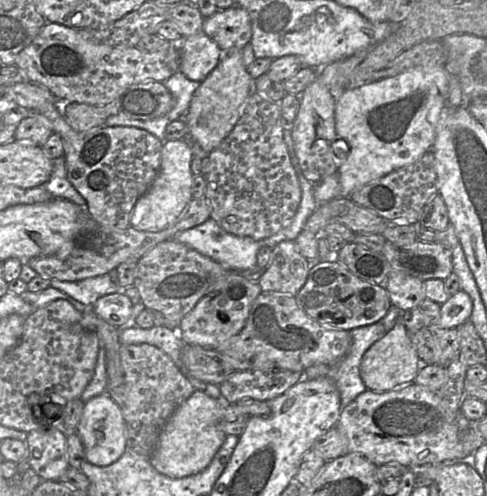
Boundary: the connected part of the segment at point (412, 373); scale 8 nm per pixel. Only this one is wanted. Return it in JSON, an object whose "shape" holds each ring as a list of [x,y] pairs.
{"shape":[[[401,315],[394,327],[364,353],[360,364],[360,376],[368,390],[385,392],[400,389],[414,382],[420,368],[421,360],[402,322]]]}

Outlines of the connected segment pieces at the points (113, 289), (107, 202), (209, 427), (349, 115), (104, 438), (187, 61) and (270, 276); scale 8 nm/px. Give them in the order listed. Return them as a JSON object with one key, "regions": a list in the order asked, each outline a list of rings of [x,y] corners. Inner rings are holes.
{"regions":[[[[108,274],[90,277],[80,281],[50,280],[53,287],[81,304],[92,307],[101,297],[117,293],[120,289],[116,281]]],[[[43,105],[39,112],[47,118],[64,145],[67,178],[80,195],[86,200],[87,212],[97,223],[97,234],[108,235],[126,229],[137,200],[144,195],[157,177],[161,165],[163,142],[146,130],[135,127],[102,126],[84,132],[75,131],[63,116],[62,105]]],[[[195,390],[169,417],[161,430],[155,450],[150,457],[150,464],[161,474],[170,478],[183,478],[203,471],[226,439],[225,433],[219,428],[219,420],[224,415],[224,399],[212,398],[203,391]]],[[[419,66],[396,76],[383,78],[357,88],[347,89],[336,100],[336,133],[350,145],[348,159],[338,169],[340,197],[348,198],[354,191],[403,166],[416,162],[430,151],[435,141],[436,125],[447,106],[449,75],[445,67]]],[[[106,393],[95,396],[84,404],[77,434],[83,444],[86,460],[92,465],[111,465],[127,449],[126,425],[121,410]]],[[[203,33],[182,38],[179,47],[180,71],[193,81],[202,82],[223,57],[218,45]]],[[[282,241],[271,252],[271,262],[259,278],[262,292],[293,295],[307,281],[311,262],[298,251],[294,241]]]]}

